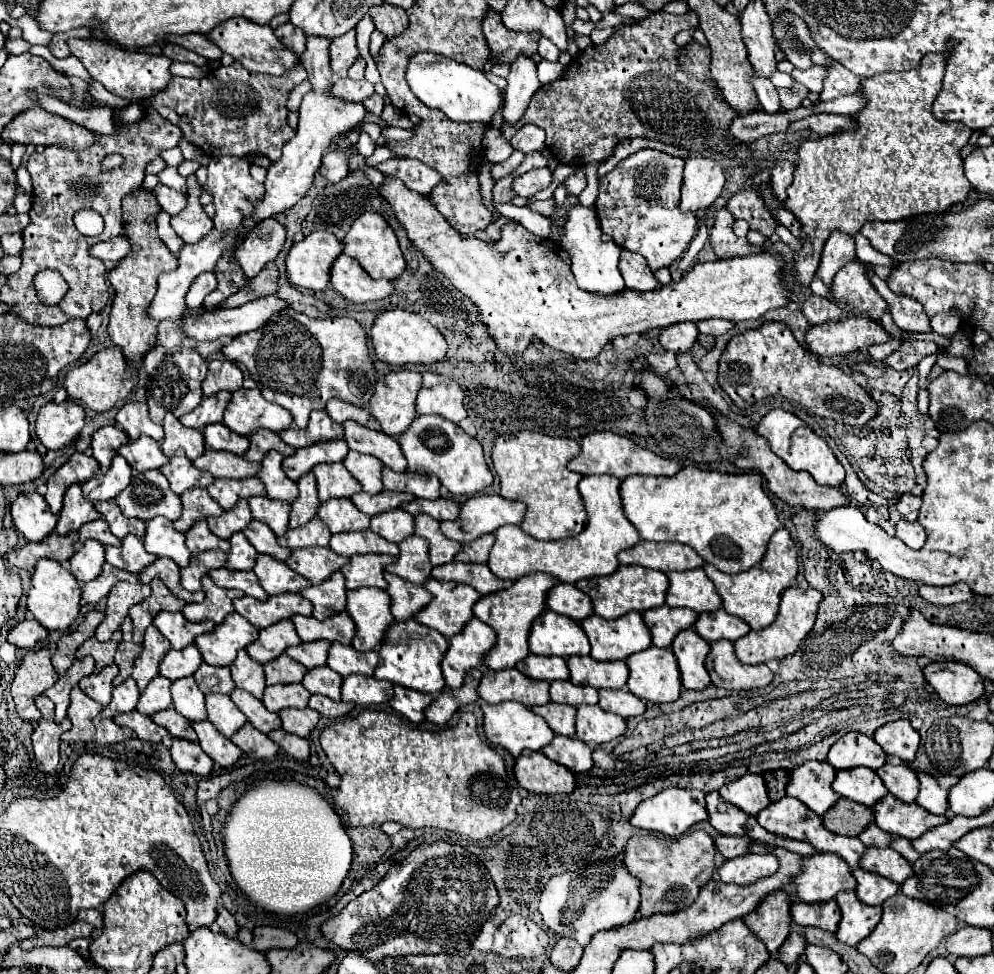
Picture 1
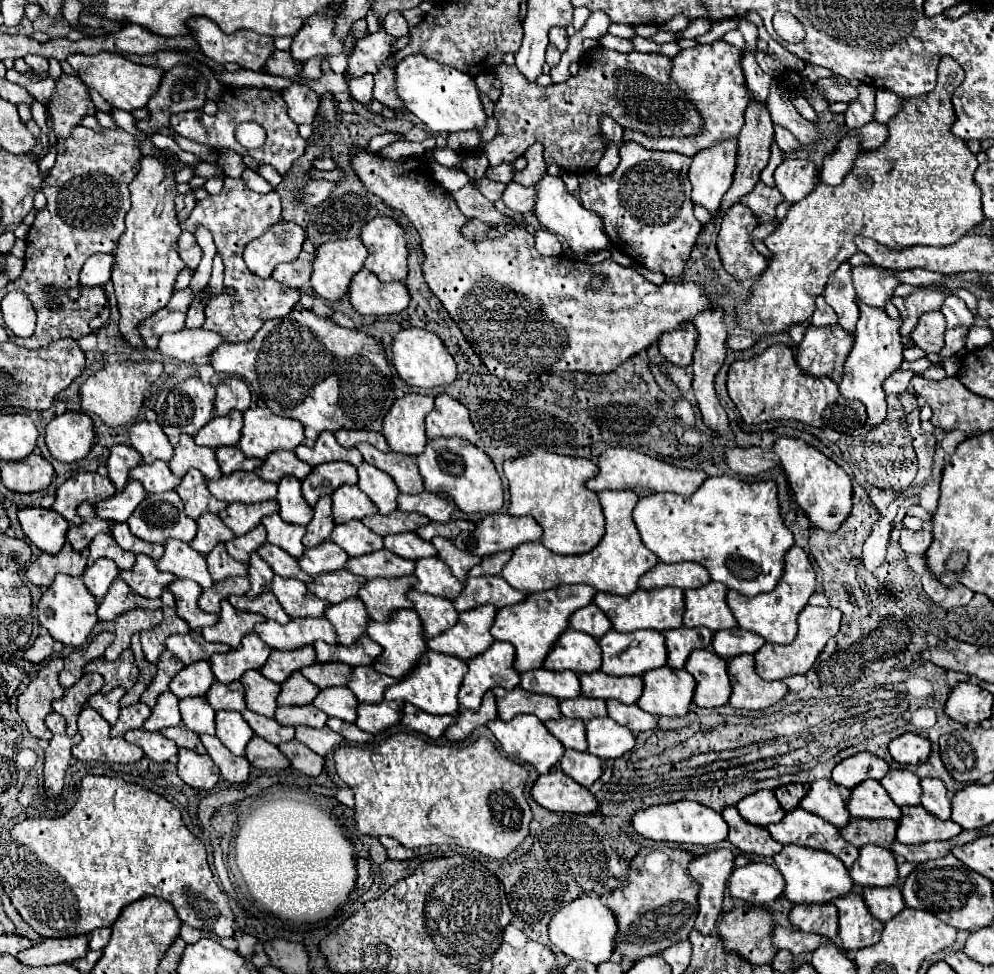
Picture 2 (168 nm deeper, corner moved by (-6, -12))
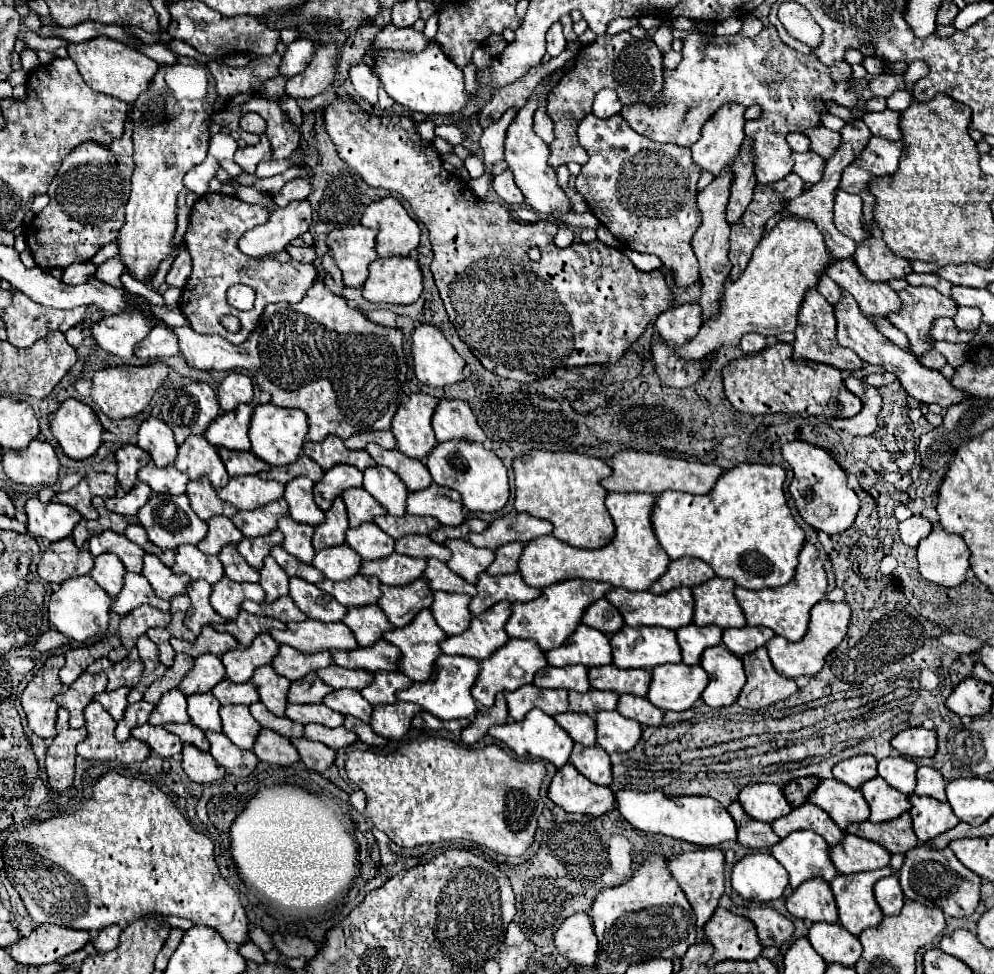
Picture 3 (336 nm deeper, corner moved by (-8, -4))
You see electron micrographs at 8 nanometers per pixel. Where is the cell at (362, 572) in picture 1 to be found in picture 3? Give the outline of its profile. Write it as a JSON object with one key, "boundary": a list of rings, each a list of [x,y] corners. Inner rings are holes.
{"boundary":[[[424,577],[408,583],[406,587],[380,585],[380,591],[382,595],[378,599],[378,607],[394,627],[404,627],[420,609],[430,607],[432,603],[432,591],[428,589]]]}

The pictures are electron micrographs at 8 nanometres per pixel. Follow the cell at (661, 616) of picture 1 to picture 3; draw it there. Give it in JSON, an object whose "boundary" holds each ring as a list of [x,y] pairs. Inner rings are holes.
{"boundary":[[[690,623],[686,627],[680,627],[676,635],[678,635],[680,649],[682,649],[682,663],[686,665],[696,665],[706,647],[714,647],[722,641],[722,629],[714,625],[698,627]]]}

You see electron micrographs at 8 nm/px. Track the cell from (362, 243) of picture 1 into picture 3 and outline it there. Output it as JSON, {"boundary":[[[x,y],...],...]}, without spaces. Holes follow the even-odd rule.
{"boundary":[[[394,197],[370,203],[360,223],[364,227],[378,229],[376,237],[378,257],[402,257],[410,255],[410,251],[418,247],[420,227]]]}

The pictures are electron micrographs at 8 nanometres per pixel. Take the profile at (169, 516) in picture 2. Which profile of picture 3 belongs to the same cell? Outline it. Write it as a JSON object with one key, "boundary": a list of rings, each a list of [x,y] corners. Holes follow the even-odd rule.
{"boundary":[[[152,493],[152,497],[146,501],[146,507],[142,507],[142,511],[138,511],[136,517],[140,519],[140,525],[146,529],[150,541],[160,549],[176,549],[178,545],[184,545],[184,543],[196,545],[206,537],[206,531],[208,531],[208,523],[198,519],[198,515],[194,515],[194,511],[190,509],[186,493],[182,495]]]}

